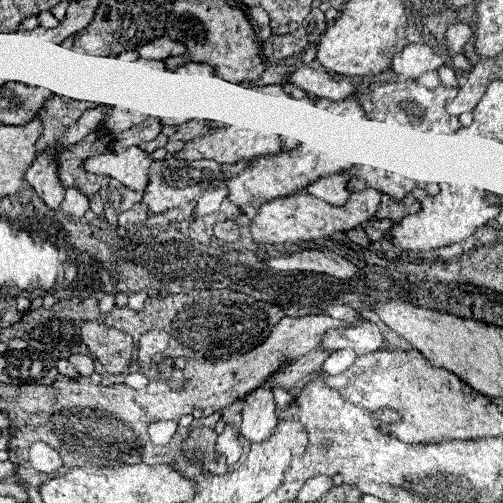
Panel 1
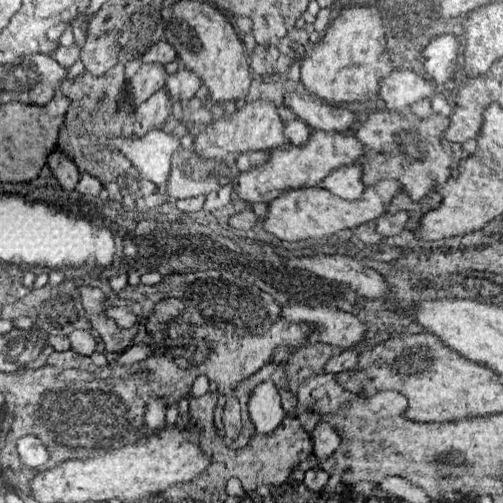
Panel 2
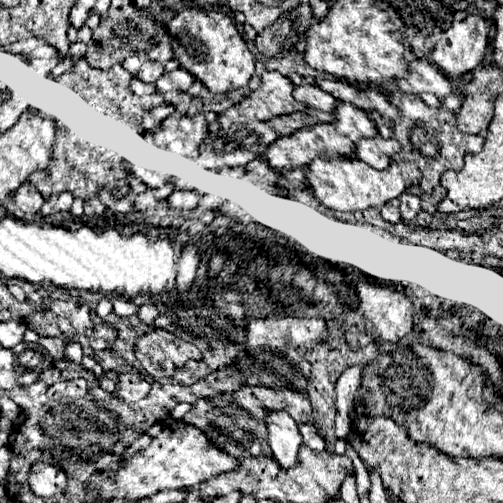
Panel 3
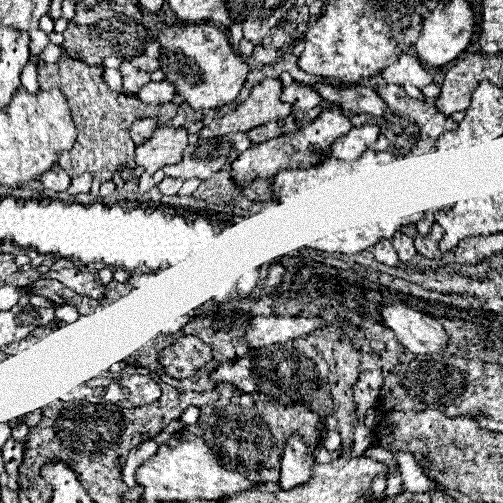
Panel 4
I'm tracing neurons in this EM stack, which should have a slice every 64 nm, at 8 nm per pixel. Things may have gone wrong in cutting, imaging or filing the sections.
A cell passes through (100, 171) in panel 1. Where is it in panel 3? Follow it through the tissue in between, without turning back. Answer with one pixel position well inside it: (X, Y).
(176, 139)

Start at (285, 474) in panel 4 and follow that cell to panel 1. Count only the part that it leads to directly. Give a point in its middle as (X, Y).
(258, 415)

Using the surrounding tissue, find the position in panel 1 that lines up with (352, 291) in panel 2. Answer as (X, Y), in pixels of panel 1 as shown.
(354, 291)

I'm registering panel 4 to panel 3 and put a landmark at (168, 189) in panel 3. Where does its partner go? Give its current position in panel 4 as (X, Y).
(158, 177)

